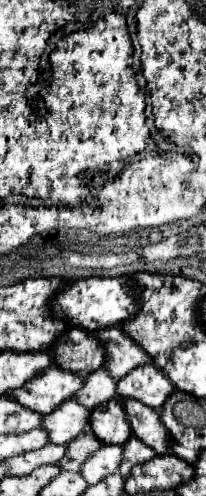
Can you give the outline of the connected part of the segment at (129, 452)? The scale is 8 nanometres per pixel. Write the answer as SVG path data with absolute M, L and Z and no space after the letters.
M130 436L124 444L124 462L120 462L120 474L126 478L132 470L132 466L136 464L144 464L146 460L152 460L156 456L156 452L152 452L152 448L148 448L144 442L140 442L136 436Z

